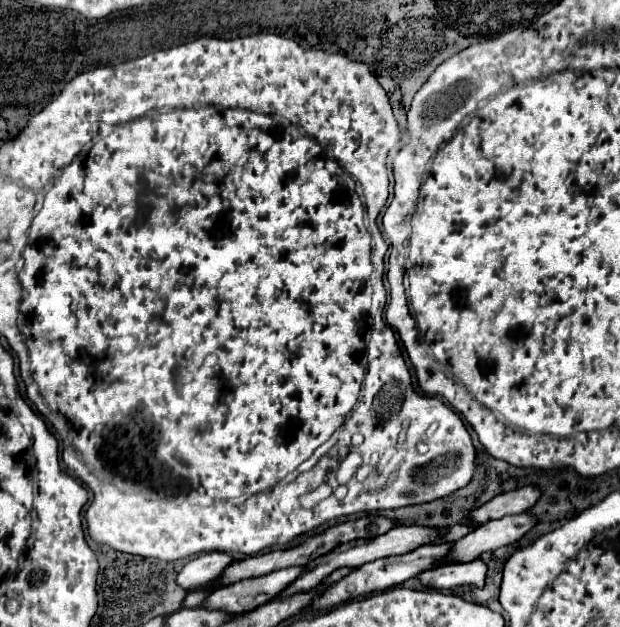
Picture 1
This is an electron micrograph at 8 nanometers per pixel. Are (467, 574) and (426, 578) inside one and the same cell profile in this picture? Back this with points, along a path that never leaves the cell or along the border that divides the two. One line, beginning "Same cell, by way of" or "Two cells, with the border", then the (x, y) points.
Same cell, by way of (447, 580)

